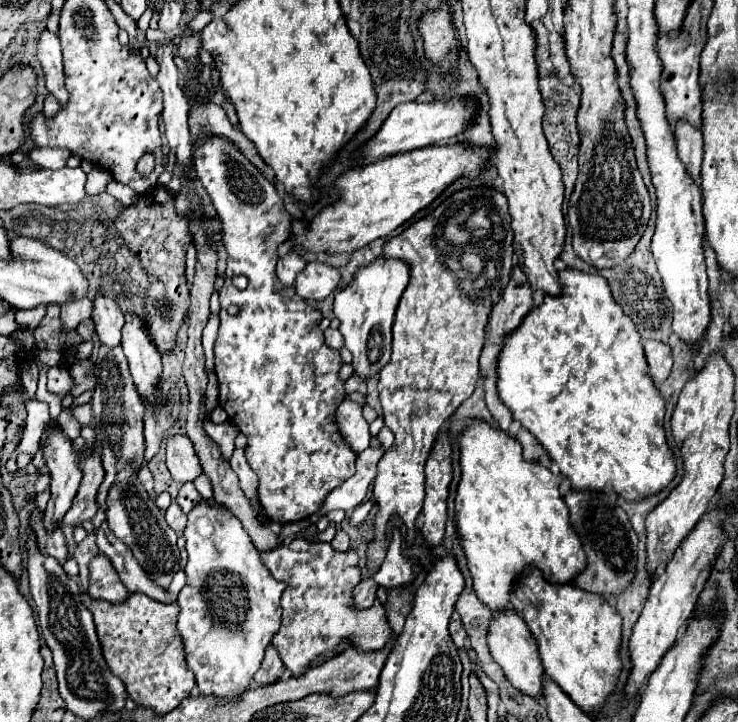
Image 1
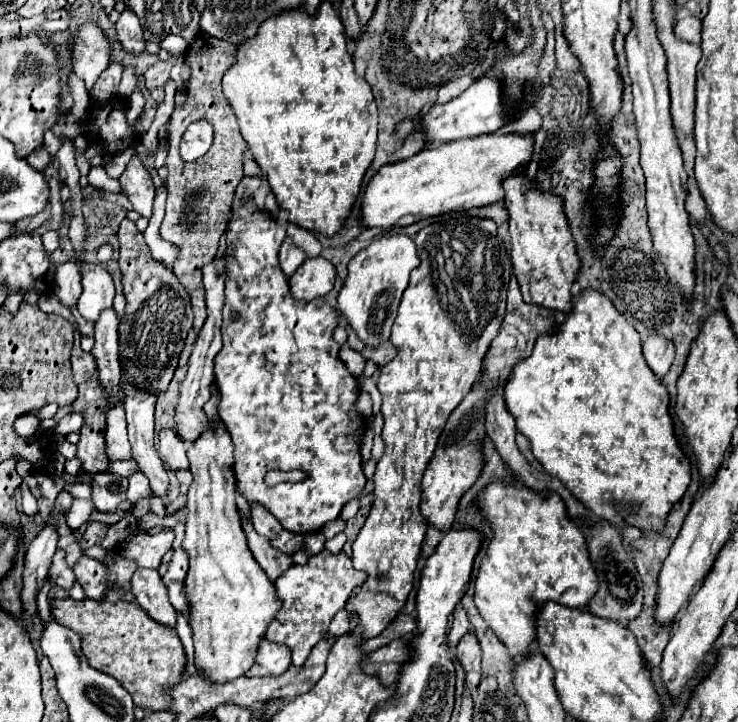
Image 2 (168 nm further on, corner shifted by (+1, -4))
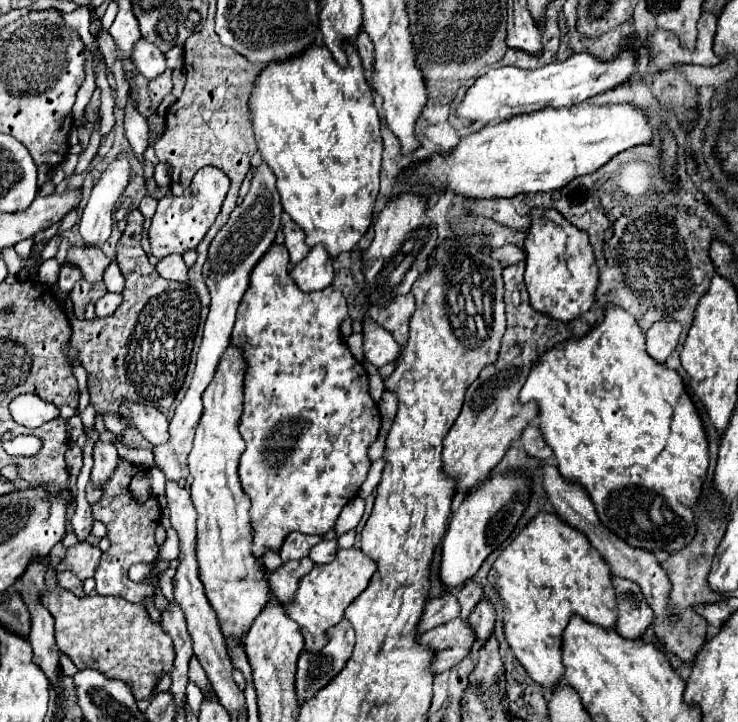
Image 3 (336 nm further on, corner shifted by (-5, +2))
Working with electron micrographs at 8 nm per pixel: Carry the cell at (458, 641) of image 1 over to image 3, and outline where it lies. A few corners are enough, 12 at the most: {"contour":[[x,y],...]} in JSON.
{"contour":[[469,580],[457,592],[461,616],[467,618],[483,598],[477,582]]}

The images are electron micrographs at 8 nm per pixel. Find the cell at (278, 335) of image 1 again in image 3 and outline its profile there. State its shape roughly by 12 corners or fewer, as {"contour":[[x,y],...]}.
{"contour":[[285,244],[251,270],[243,350],[253,554],[323,536],[381,414],[335,288]]}

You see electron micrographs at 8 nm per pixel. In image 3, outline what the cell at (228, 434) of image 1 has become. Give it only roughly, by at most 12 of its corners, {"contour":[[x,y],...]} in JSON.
{"contour":[[272,550],[264,554],[267,571],[273,572],[282,564],[281,557]]}

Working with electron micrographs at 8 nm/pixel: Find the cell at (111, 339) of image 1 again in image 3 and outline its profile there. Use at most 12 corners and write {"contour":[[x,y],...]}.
{"contour":[[71,248],[67,260],[93,286],[111,260],[99,248]]}

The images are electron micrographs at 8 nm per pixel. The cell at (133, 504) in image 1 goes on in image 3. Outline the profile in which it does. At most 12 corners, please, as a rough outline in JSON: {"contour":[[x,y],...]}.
{"contour":[[97,440],[91,470],[103,490],[121,458],[111,442]]}

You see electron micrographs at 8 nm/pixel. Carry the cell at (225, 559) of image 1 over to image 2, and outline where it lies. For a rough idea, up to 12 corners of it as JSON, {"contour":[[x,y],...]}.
{"contour":[[219,392],[187,448],[195,666],[245,676],[279,610],[235,504]]}

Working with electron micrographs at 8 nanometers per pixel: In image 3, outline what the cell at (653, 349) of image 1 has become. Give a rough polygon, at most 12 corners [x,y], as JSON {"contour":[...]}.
{"contour":[[659,320],[647,332],[647,352],[661,364],[679,342],[681,326]]}

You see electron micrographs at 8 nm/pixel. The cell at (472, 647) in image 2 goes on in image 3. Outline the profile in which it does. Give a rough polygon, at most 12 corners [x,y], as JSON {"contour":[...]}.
{"contour":[[481,600],[469,614],[475,632],[471,656],[493,634],[495,610],[487,600]]}

